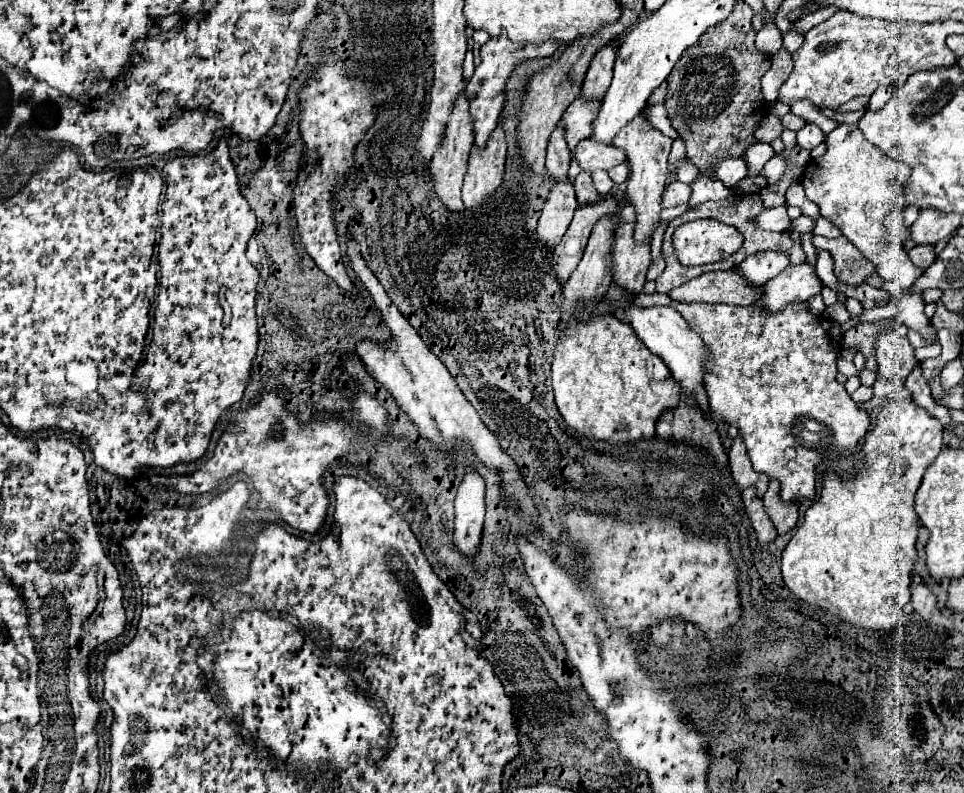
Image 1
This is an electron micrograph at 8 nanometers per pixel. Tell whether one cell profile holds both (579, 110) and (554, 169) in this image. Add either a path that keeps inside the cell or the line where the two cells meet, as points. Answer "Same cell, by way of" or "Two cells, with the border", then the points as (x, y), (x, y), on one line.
Two cells, with the border (561, 120), (565, 125), (564, 130), (567, 146), (571, 153), (571, 158), (569, 160), (568, 176)

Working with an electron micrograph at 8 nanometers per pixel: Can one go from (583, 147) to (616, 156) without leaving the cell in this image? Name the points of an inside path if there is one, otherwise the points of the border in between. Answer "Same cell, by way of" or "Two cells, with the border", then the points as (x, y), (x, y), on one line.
Same cell, by way of (599, 156)

